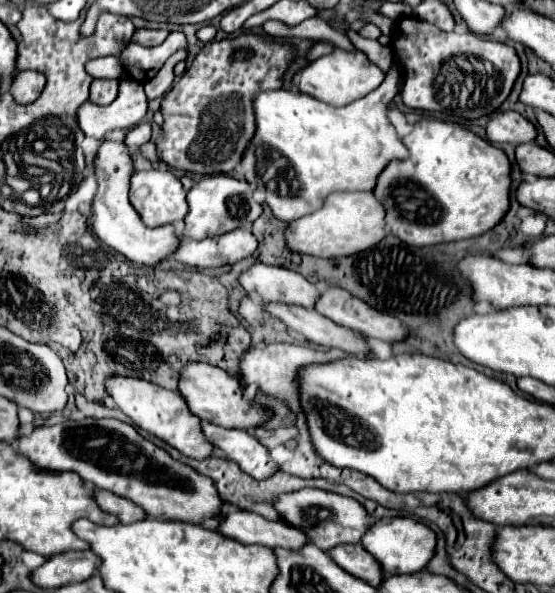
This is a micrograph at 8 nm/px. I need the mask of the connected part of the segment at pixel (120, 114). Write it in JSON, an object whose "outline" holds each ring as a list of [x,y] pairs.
{"outline":[[[123,77],[119,83],[119,95],[111,105],[83,103],[79,113],[79,127],[85,135],[103,139],[115,129],[131,129],[147,117],[147,97],[143,85],[131,77]]]}

